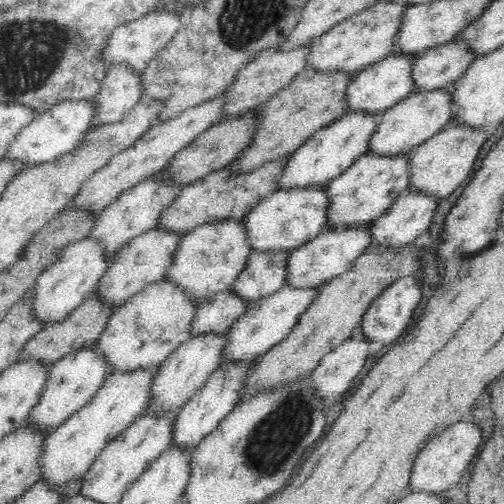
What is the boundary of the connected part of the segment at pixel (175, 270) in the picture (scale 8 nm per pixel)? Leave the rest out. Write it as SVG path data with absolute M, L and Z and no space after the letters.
M220 220L198 226L182 235L173 252L172 262L165 270L165 282L179 288L196 307L216 294L229 290L237 274L246 266L248 255L252 252L245 235L246 231L240 220Z

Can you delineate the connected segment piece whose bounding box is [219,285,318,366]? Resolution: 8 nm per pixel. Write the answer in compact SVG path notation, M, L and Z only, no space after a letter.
M284 286L277 290L272 296L262 298L251 303L224 332L223 345L219 352L221 366L226 364L244 364L258 359L261 354L270 350L272 346L279 343L287 334L290 334L292 327L298 322L300 314L304 312L315 297L318 288L306 288L298 290Z

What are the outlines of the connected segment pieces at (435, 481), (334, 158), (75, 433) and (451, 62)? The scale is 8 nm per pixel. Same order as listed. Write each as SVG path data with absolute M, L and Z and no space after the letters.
M462 422L432 438L432 442L428 442L428 446L416 456L408 484L410 492L440 494L452 489L462 477L462 472L471 464L471 460L480 452L484 441L485 435L480 428Z
M363 112L345 113L324 128L317 130L296 150L293 150L281 166L281 173L275 180L275 190L292 188L313 188L326 186L328 181L344 172L358 157L367 151L368 137L373 133L378 116Z
M154 369L136 370L106 376L92 400L46 435L38 456L39 480L52 491L64 492L72 480L83 478L91 465L112 440L135 422L147 407L149 386Z
M457 37L413 57L410 78L414 83L414 92L448 89L474 57Z

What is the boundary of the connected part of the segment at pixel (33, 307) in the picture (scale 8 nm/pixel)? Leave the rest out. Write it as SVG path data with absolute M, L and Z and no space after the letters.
M87 237L65 246L56 261L37 274L29 288L26 296L29 299L29 316L42 326L66 320L74 309L94 293L97 282L104 274L109 263L103 257L103 248L99 242Z

